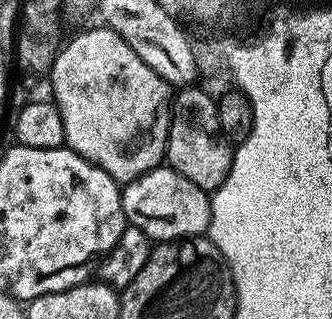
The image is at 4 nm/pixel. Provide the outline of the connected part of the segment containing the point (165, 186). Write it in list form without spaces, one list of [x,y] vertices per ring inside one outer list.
[[[160,166],[122,185],[123,218],[153,242],[178,242],[204,235],[211,227],[211,196],[189,182],[176,168]]]

